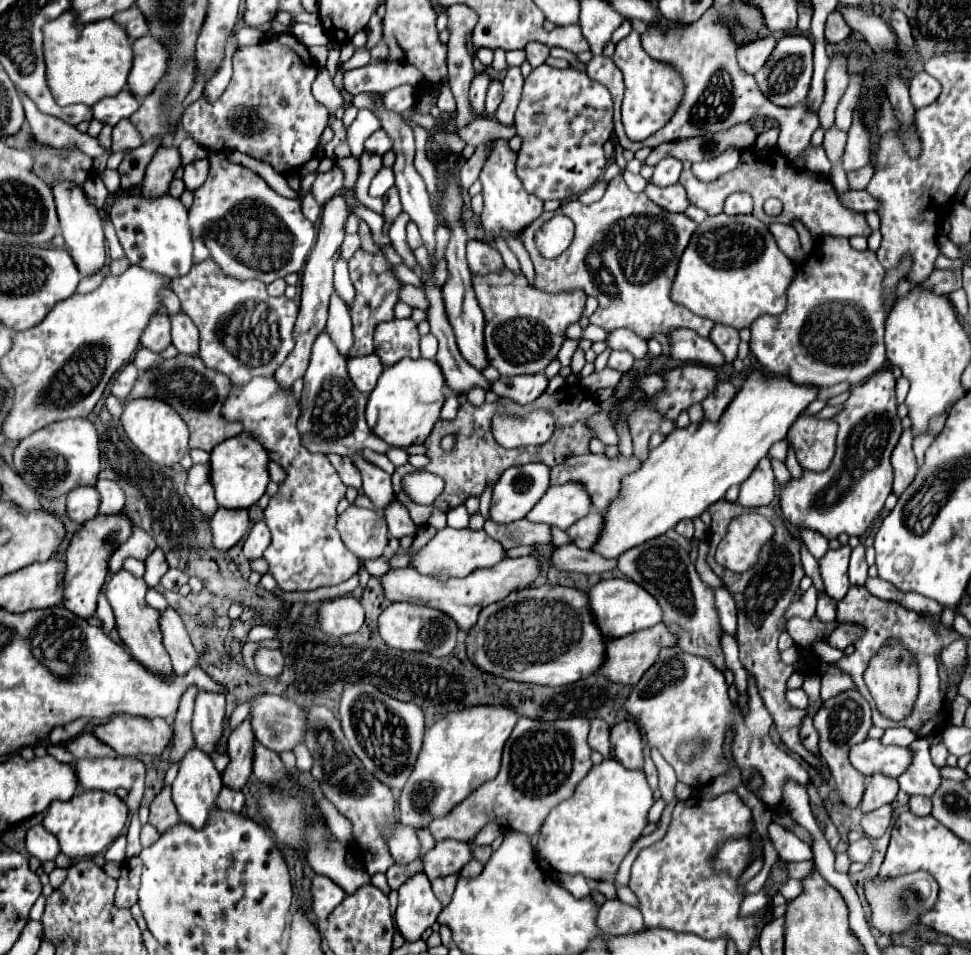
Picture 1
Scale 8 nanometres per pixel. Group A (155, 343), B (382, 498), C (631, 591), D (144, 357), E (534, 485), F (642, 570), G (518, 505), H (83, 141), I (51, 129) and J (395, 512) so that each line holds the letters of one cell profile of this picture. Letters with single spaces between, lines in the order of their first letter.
A
B
C
D
E G
F
H I
J

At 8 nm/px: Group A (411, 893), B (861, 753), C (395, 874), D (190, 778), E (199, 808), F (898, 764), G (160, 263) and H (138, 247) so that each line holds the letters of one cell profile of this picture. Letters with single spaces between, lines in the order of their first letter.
A
B F
C
D E
G H

